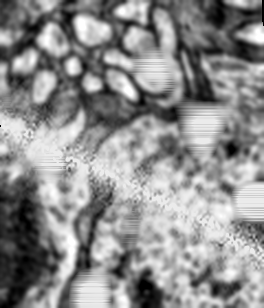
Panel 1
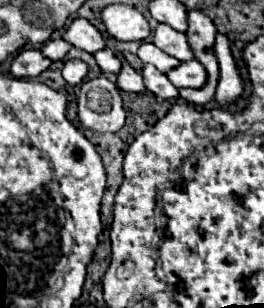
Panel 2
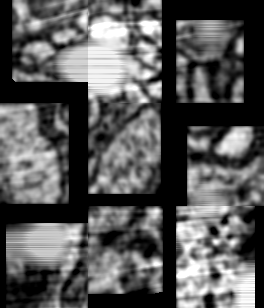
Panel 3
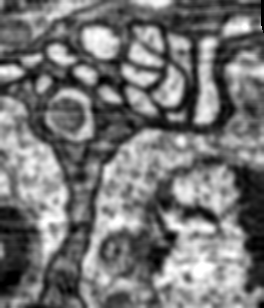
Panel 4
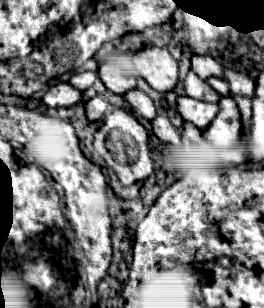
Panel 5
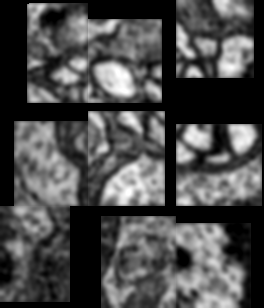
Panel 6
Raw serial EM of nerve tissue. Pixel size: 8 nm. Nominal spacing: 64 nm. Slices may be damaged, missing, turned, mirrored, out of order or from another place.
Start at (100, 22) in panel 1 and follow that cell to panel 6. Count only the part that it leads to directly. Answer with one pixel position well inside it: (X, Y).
(111, 76)

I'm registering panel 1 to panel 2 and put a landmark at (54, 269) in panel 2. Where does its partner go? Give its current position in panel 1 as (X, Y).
(34, 274)

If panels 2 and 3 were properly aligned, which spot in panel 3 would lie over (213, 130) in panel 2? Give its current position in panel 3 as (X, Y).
(207, 177)

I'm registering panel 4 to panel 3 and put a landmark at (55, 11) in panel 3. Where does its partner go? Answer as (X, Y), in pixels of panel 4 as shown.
(20, 39)

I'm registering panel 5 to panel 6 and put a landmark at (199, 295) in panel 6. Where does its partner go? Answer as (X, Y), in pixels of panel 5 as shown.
(255, 298)

